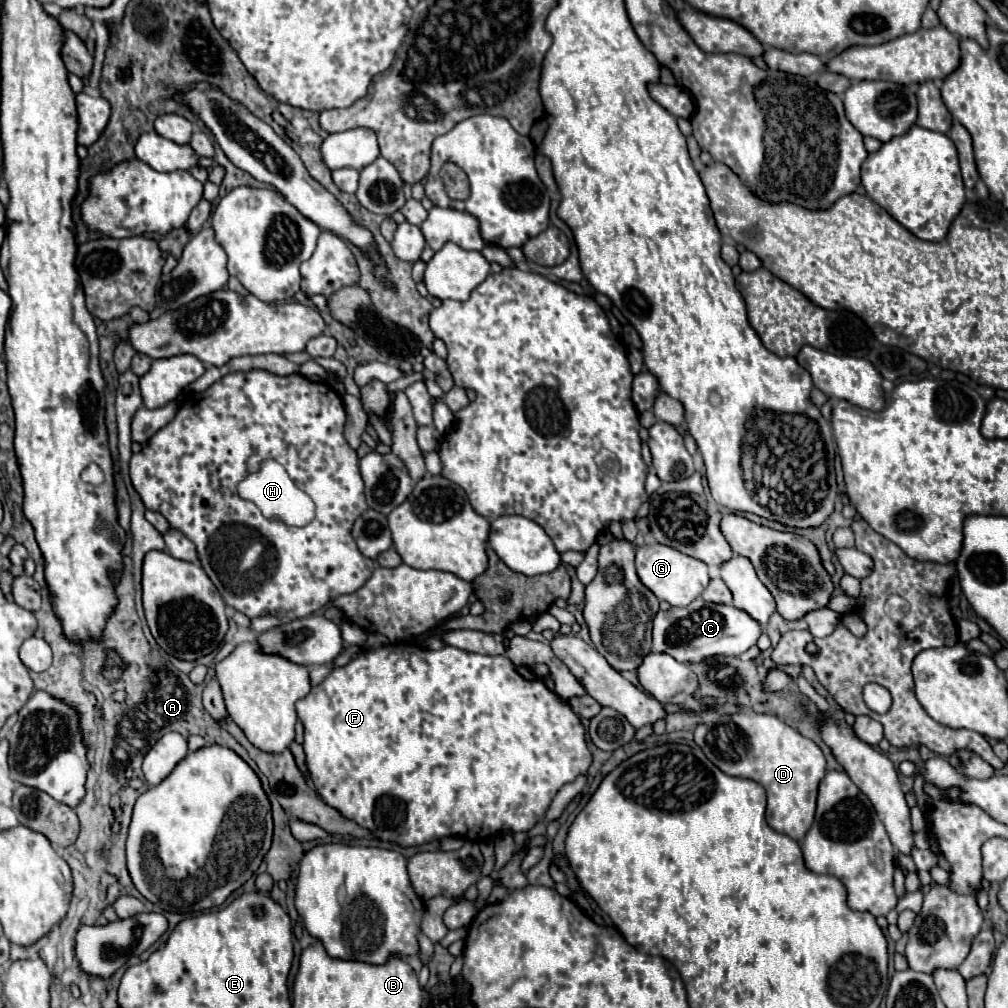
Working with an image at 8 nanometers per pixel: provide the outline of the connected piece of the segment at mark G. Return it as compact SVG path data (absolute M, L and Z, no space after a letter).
M651 544L651 546L643 546L637 548L637 556L635 556L635 566L637 566L637 574L639 580L659 598L669 602L671 606L689 606L697 596L701 596L701 592L707 588L709 584L709 572L707 572L707 564L701 560L695 560L683 552L677 552L669 546L663 544Z

